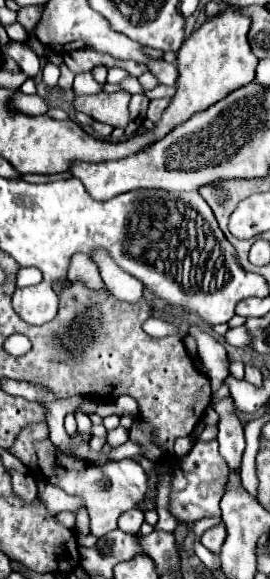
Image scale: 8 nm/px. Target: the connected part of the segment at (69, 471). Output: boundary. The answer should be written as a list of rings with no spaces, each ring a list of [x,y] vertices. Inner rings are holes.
[[[43,439],[35,443],[37,457],[39,457],[39,469],[41,473],[57,487],[61,487],[69,495],[79,495],[87,503],[89,519],[91,519],[91,533],[95,537],[103,537],[105,533],[118,527],[119,515],[127,509],[137,507],[149,489],[147,475],[143,467],[133,459],[121,459],[121,461],[105,461],[103,465],[95,465],[91,461],[85,461],[77,455],[59,453],[59,449],[51,443],[51,439]],[[67,455],[67,459],[65,459]],[[71,457],[71,467],[69,467]]]

